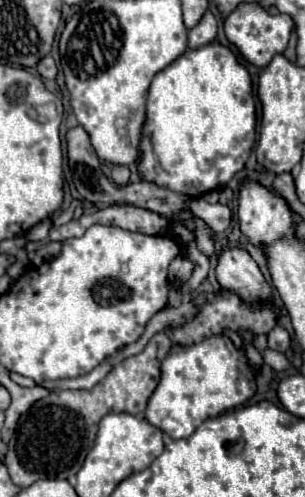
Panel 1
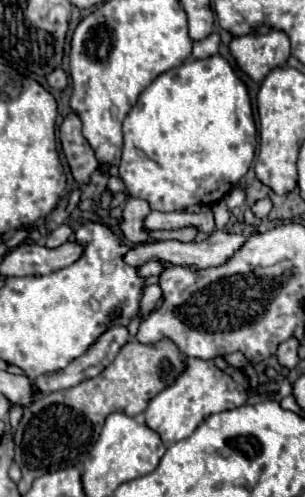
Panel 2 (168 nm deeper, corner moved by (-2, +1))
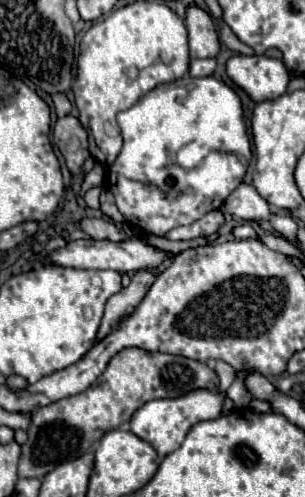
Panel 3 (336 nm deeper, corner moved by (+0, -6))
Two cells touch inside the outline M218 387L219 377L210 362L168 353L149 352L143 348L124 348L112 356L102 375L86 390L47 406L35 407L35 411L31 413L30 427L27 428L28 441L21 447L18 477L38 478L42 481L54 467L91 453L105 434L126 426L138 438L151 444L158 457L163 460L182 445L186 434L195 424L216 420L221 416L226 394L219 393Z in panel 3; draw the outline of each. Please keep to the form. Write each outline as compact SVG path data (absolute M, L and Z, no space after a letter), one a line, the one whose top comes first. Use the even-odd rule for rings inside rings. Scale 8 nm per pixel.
M124 348L112 356L102 375L96 378L96 381L86 390L47 406L35 407L35 411L31 413L30 427L27 428L28 441L21 447L17 467L18 477L38 478L42 481L46 474L59 464L77 460L79 456L91 453L105 434L117 428L126 428L134 412L150 400L178 398L188 392L201 389L214 392L218 391L218 387L219 377L210 362L191 360L186 356L168 353L149 352L143 348Z
M201 389L188 392L178 398L150 400L138 408L137 412L134 412L127 428L138 438L151 444L158 457L163 460L182 445L186 434L195 424L219 418L225 398L225 393Z

